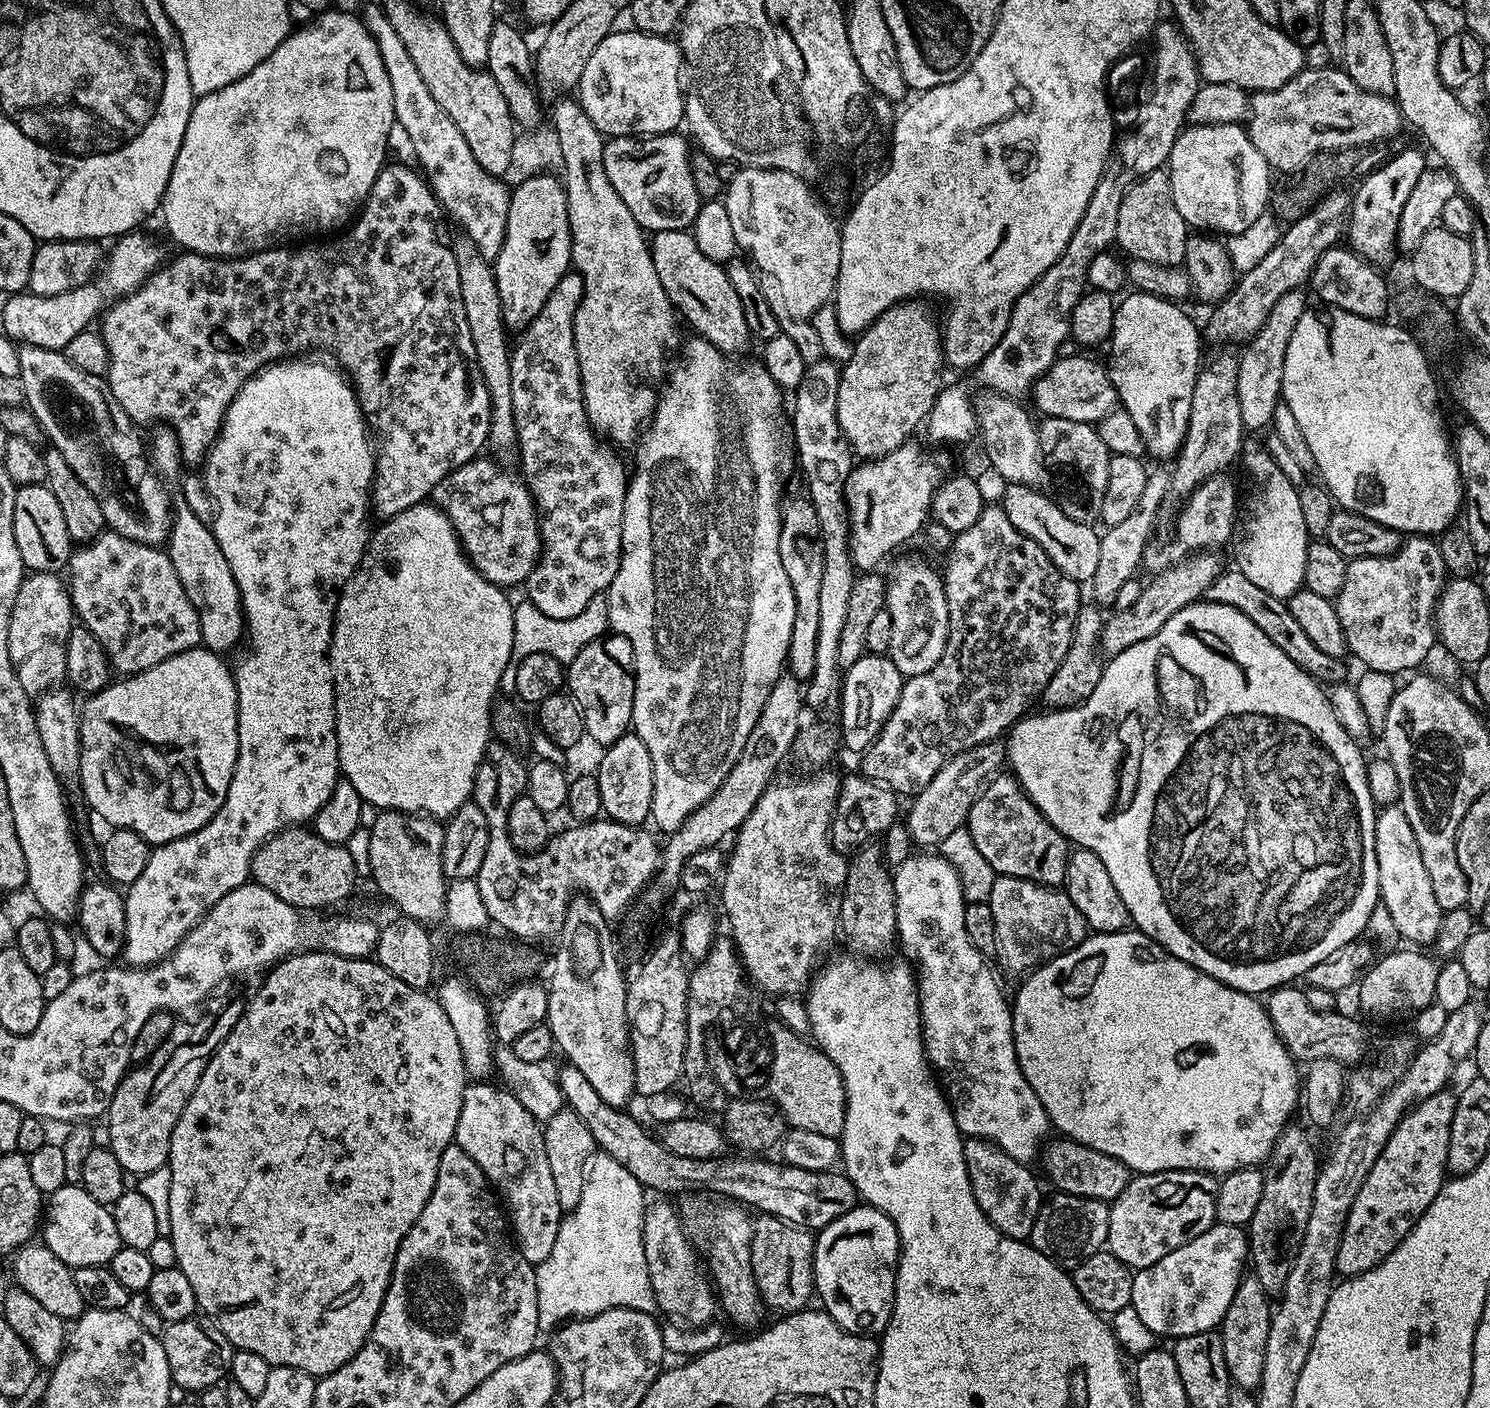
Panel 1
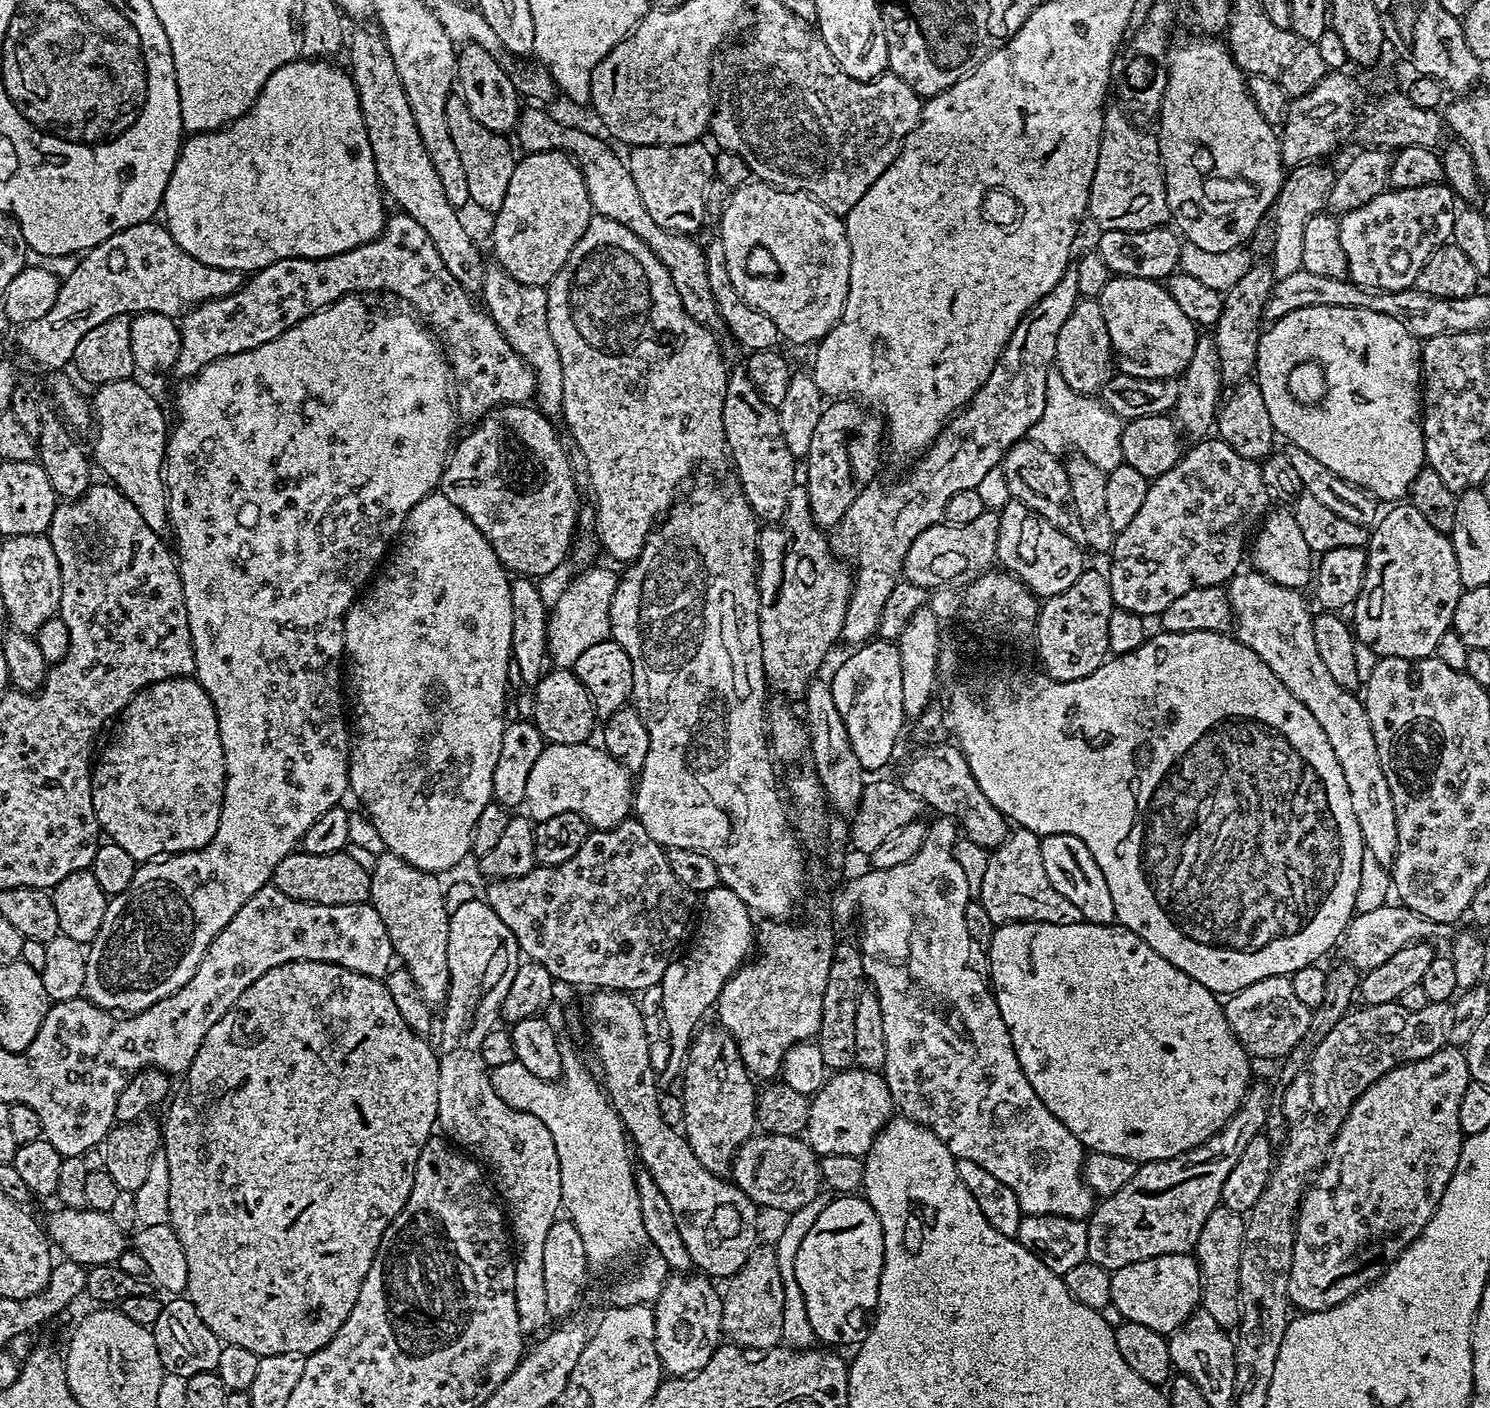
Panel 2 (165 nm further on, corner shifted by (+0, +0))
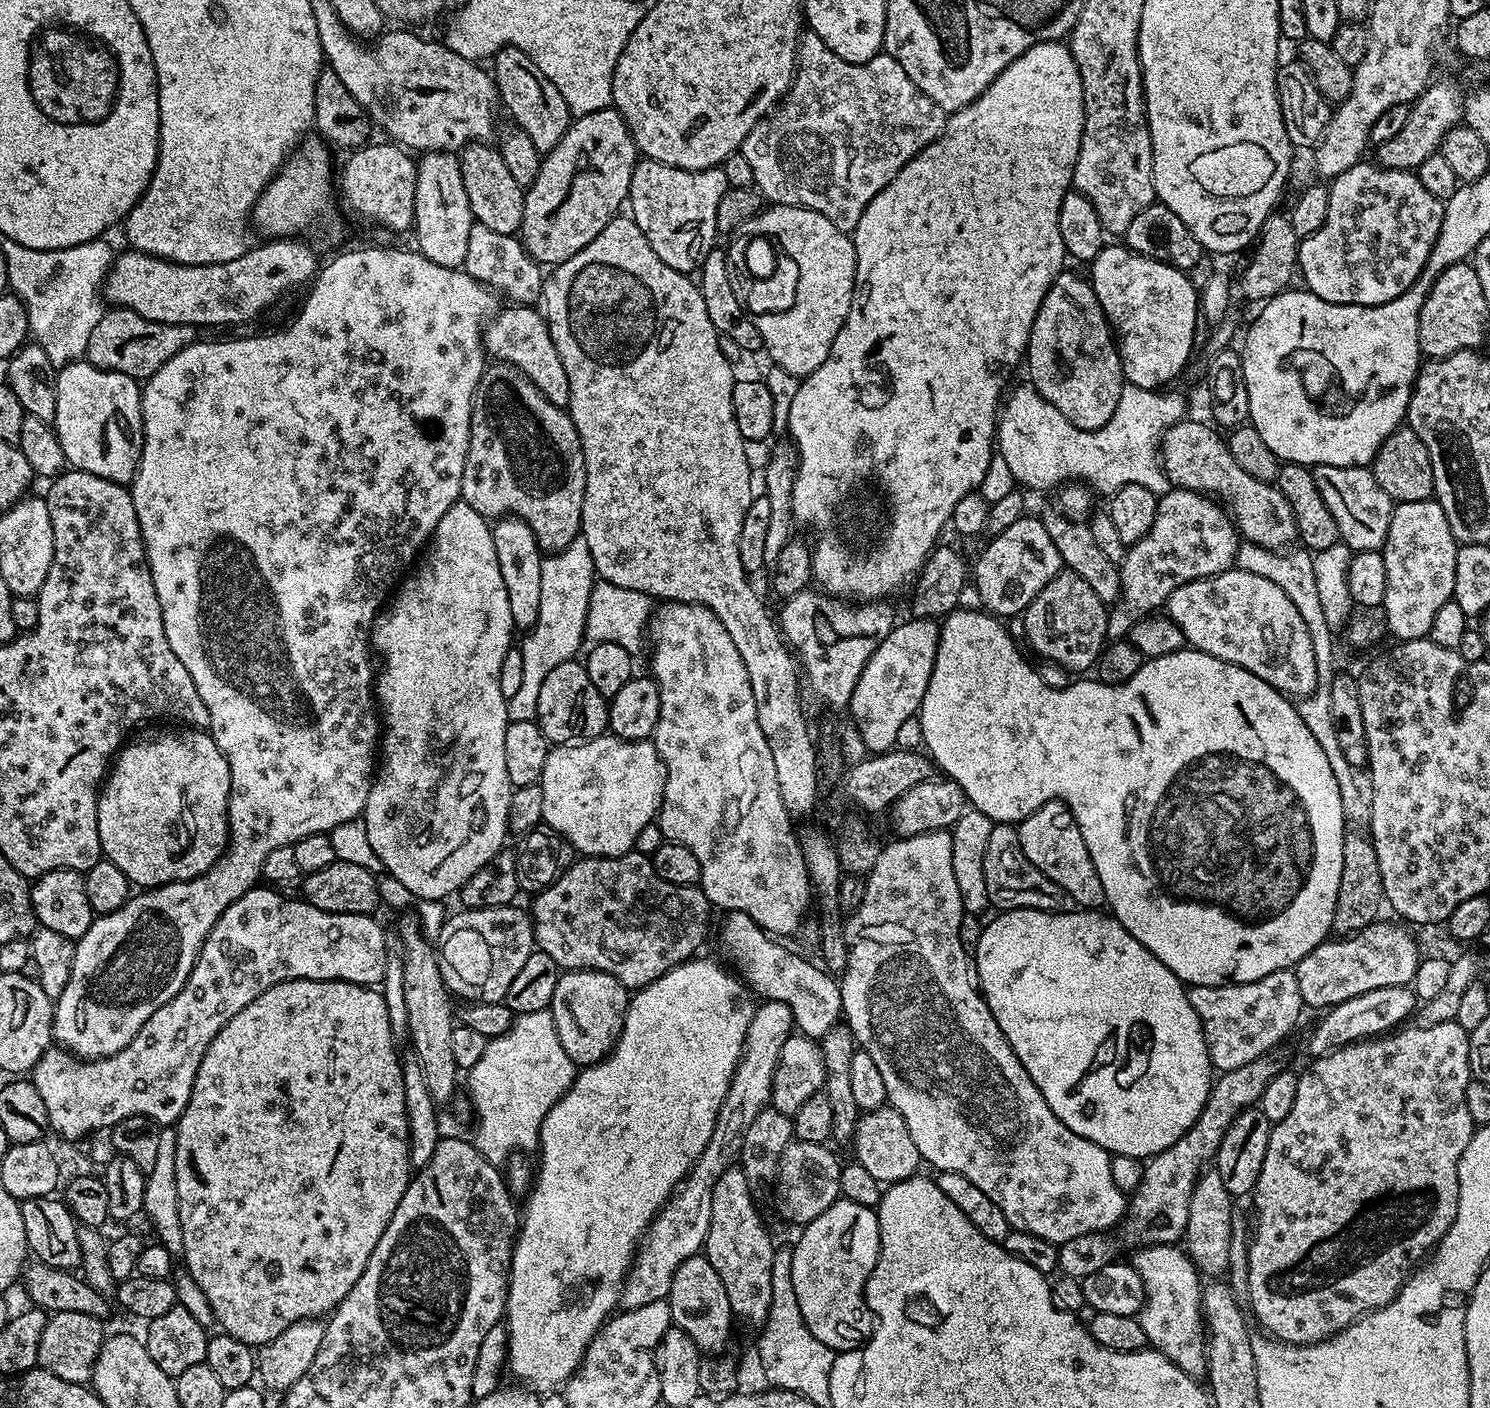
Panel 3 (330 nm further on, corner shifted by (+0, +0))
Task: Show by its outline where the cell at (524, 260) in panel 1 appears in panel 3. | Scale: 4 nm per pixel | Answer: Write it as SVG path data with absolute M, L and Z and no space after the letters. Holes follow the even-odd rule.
M615 107L575 117L558 146L543 153L538 176L524 194L518 239L532 259L541 266L555 266L566 262L566 258L574 258L582 246L590 246L590 242L594 242L594 238L598 238L598 234L602 234L602 230L606 230L609 222L623 209L620 207L625 207L637 159L636 144L622 114Z

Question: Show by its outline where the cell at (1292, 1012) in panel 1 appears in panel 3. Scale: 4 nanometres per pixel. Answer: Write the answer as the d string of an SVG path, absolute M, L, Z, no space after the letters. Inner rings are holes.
M1286 968L1245 984L1194 984L1188 988L1188 997L1194 1014L1198 1014L1202 1022L1202 1034L1217 1073L1238 1070L1238 1066L1246 1066L1246 1062L1269 1055L1275 1044L1282 1043L1295 1030L1300 1015L1306 1012L1295 971Z

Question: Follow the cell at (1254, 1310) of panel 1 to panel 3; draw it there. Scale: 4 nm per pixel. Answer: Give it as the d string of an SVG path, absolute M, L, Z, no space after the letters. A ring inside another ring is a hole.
M1214 1170L1201 1172L1194 1186L1194 1194L1190 1194L1190 1218L1186 1222L1182 1240L1188 1259L1205 1277L1223 1277L1220 1275L1232 1260L1232 1204L1234 1198L1226 1190L1222 1177Z

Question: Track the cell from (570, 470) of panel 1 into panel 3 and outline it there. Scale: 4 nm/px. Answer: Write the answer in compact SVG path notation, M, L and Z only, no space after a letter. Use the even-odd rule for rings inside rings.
M473 222L470 226L470 238L466 245L466 258L462 268L470 274L470 278L474 278L503 299L505 296L508 299L505 301L513 305L532 306L541 299L545 273L516 236L498 234L486 226Z

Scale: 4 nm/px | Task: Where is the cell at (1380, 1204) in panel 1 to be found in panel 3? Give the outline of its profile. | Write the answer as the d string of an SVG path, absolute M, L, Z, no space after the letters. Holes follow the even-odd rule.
M1455 1020L1438 1022L1437 1024L1424 1024L1420 1028L1401 1027L1391 1034L1385 1034L1375 1038L1365 1038L1357 1043L1348 1044L1345 1048L1337 1048L1328 1053L1327 1056L1317 1056L1311 1061L1312 1065L1308 1069L1300 1072L1298 1082L1298 1095L1294 1098L1294 1106L1282 1122L1272 1125L1270 1142L1266 1146L1266 1162L1262 1162L1262 1174L1258 1174L1255 1192L1251 1193L1250 1201L1260 1213L1256 1216L1256 1233L1252 1236L1252 1241L1248 1244L1248 1300L1252 1303L1252 1312L1256 1315L1256 1320L1261 1329L1267 1335L1280 1340L1283 1344L1316 1344L1319 1340L1326 1340L1330 1336L1335 1336L1343 1328L1348 1328L1360 1317L1375 1312L1377 1308L1385 1308L1395 1296L1400 1293L1404 1281L1412 1275L1414 1269L1435 1249L1440 1240L1450 1230L1454 1218L1458 1214L1458 1162L1466 1150L1474 1131L1474 1125L1470 1118L1470 1110L1466 1110L1466 1086L1472 1079L1472 1071L1468 1063L1470 1062L1470 1046L1468 1038L1470 1033L1462 1026L1458 1026Z

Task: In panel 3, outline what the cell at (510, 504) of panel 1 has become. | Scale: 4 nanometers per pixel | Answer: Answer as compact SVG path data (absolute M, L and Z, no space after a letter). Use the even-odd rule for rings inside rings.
M492 362L487 365L480 381L476 383L476 393L472 395L472 425L470 426L470 442L466 450L466 466L462 470L462 486L460 487L460 499L464 500L478 514L485 518L503 518L505 516L517 516L519 520L524 520L526 526L536 535L536 541L541 553L551 554L561 552L566 546L580 535L580 515L582 514L582 502L586 494L586 462L582 454L582 442L578 438L578 430L574 422L568 417L567 411L554 402L550 402L538 390L538 386L527 374L519 372L513 364L502 364Z

